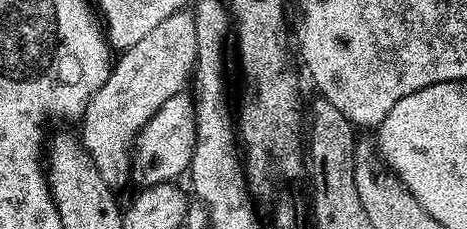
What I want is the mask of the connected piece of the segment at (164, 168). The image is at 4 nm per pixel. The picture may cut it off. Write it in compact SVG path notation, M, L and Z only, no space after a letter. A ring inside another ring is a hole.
M184 92L165 104L135 138L130 155L130 181L136 187L146 188L162 182L174 183L178 174L186 175L195 147L195 103L190 93Z

